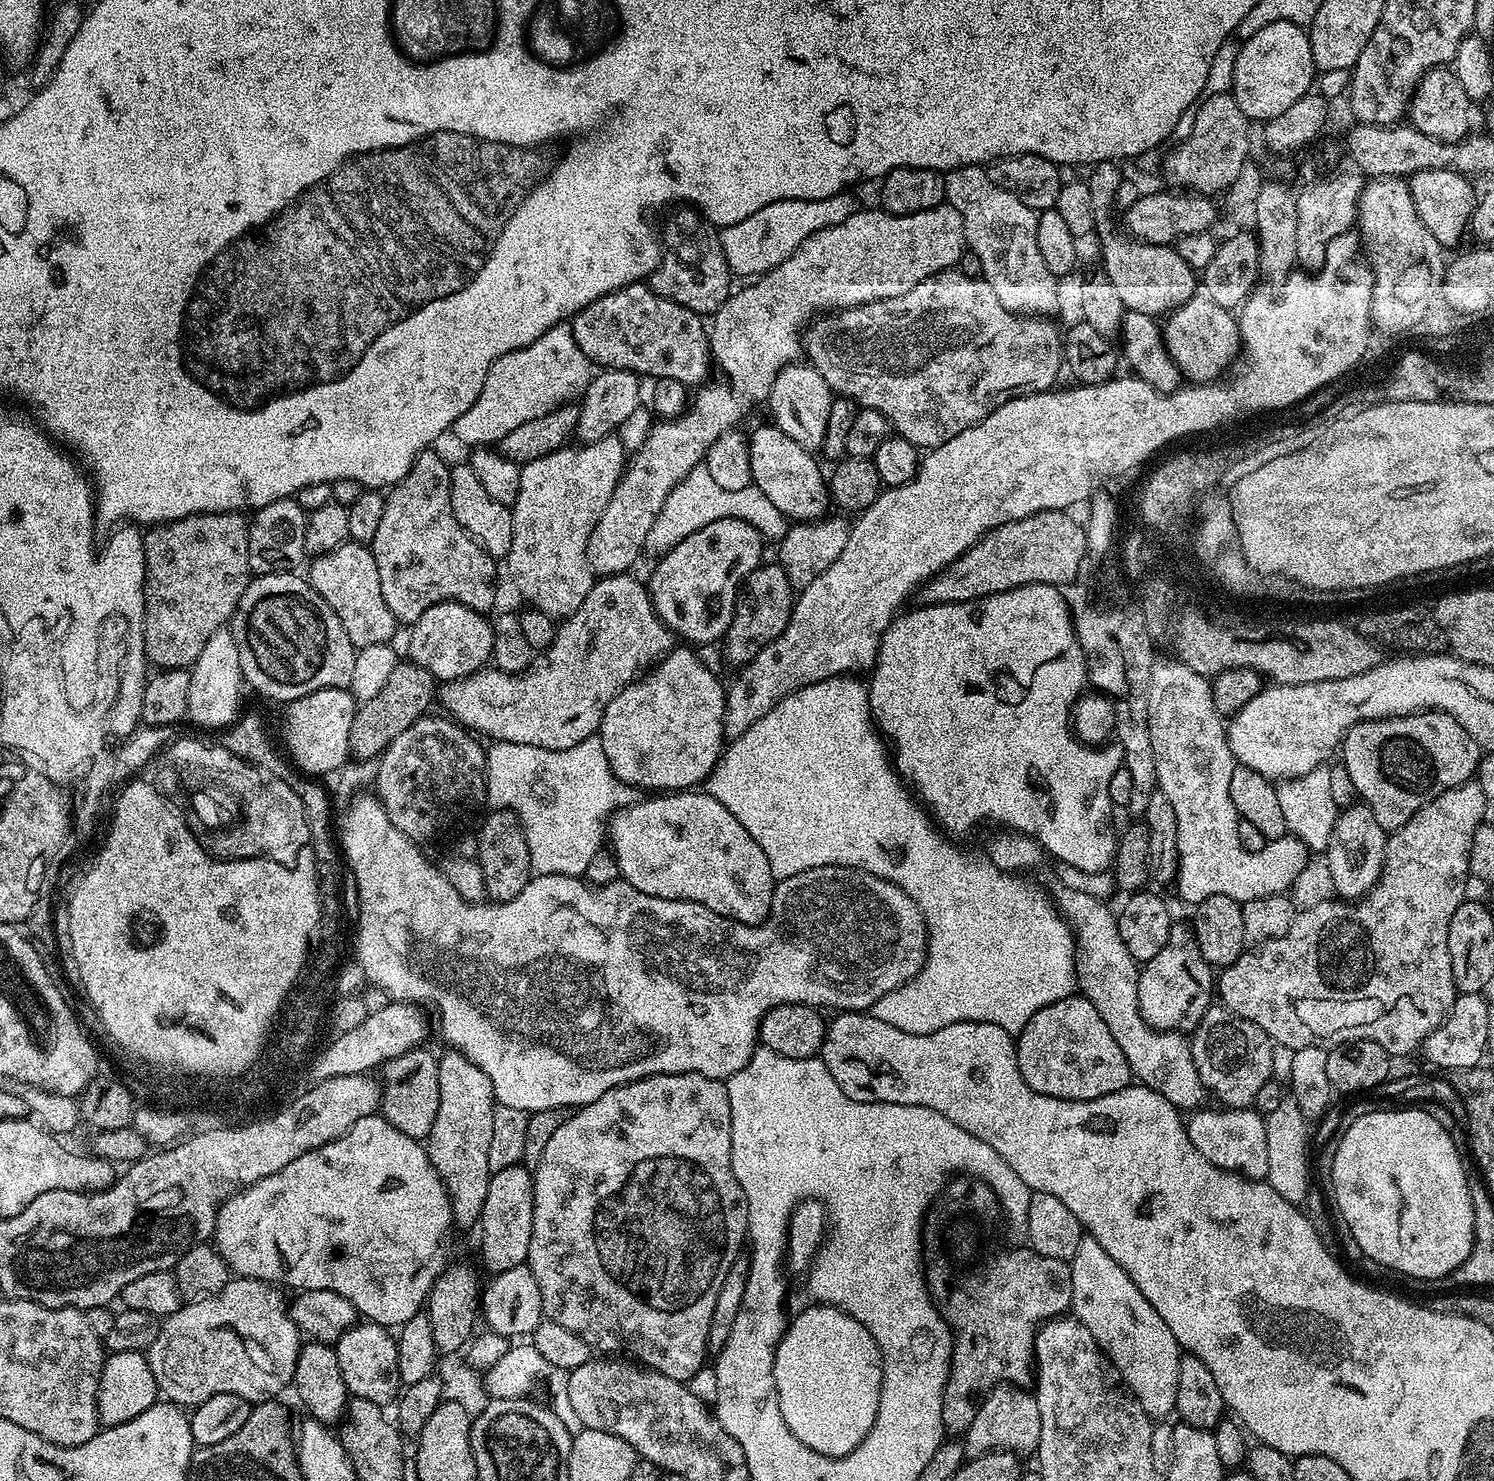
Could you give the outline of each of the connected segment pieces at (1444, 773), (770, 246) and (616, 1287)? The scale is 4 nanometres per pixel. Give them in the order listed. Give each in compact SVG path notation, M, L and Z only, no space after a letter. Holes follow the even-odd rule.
M1425 710L1390 720L1365 720L1355 724L1342 741L1344 768L1359 798L1368 806L1388 834L1396 831L1437 794L1464 783L1474 772L1474 764L1464 760L1468 752L1444 748L1444 740L1432 733L1437 713Z
M841 194L830 198L822 198L821 200L779 200L778 202L770 202L766 206L762 206L762 210L758 210L758 214L750 214L750 218L742 218L742 222L734 222L730 226L720 228L718 239L722 246L722 254L726 254L729 273L733 277L748 276L744 278L755 278L764 275L765 272L774 270L774 266L786 262L786 258L790 258L790 254L794 254L794 250L798 250L798 246L802 246L802 242L806 242L806 238L810 238L810 234L818 234L818 230L838 226L838 222L846 222L846 218L850 218L852 213L857 211L858 204L856 204L855 198L848 195L852 194Z
M697 1072L647 1076L629 1084L619 1084L602 1094L602 1098L577 1107L569 1120L558 1126L546 1150L542 1150L542 1158L534 1165L534 1230L530 1234L526 1267L538 1282L538 1294L542 1294L545 1317L582 1338L597 1353L627 1354L633 1361L652 1371L681 1382L692 1382L704 1364L704 1356L709 1355L708 1335L710 1314L714 1314L714 1298L718 1298L726 1274L740 1255L742 1242L745 1243L747 1239L748 1207L745 1191L732 1168L732 1123L727 1100L725 1083L712 1080L707 1084L704 1076ZM695 1090L710 1095L710 1108L687 1108Z

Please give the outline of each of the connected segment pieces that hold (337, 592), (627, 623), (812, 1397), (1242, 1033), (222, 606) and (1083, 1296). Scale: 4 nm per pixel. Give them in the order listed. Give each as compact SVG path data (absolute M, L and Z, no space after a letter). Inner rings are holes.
M349 542L315 557L311 563L306 571L308 583L324 599L326 606L338 614L346 634L350 634L350 642L357 650L395 641L398 621L394 614L390 614L386 598L382 598L382 578L378 578L378 562L374 562L371 547Z
M632 574L605 576L593 583L582 606L578 606L576 613L563 621L562 630L557 631L551 646L543 649L526 670L504 672L495 666L485 666L461 680L441 683L438 704L457 724L481 737L489 736L489 741L566 750L595 737L610 701L656 661L667 656L673 647L674 633L660 621L645 581L635 580Z
M822 1303L812 1307L816 1308L804 1308L793 1320L791 1317L787 1321L784 1337L776 1344L776 1357L772 1360L772 1381L776 1387L782 1418L786 1426L790 1426L790 1434L794 1434L794 1438L802 1442L805 1448L818 1454L844 1456L849 1450L855 1450L860 1445L862 1437L872 1428L869 1424L856 1424L856 1416L852 1416L852 1412L856 1412L852 1404L856 1404L856 1388L860 1388L860 1384L856 1384L856 1380L840 1380L840 1336L844 1336L844 1328L852 1328L852 1336L860 1340L860 1323L855 1321L848 1324L851 1315L843 1312L841 1308ZM828 1384L832 1384L832 1392L840 1388L836 1396L844 1400L844 1408L836 1408L836 1404L824 1404L824 1388L828 1388Z
M1209 1006L1190 1043L1198 1078L1209 1093L1221 1100L1221 1105L1233 1108L1252 1108L1258 1090L1272 1079L1271 1054L1274 1041L1257 1024L1233 1014L1223 1006Z
M199 512L149 527L144 537L144 655L157 669L187 668L206 650L210 634L221 631L236 613L250 579L249 521L239 512Z
M1081 1235L1078 1250L1074 1250L1070 1263L1070 1308L1075 1319L1081 1320L1086 1330L1094 1334L1098 1346L1120 1371L1129 1392L1149 1418L1160 1422L1168 1415L1171 1417L1178 1398L1178 1366L1182 1349L1174 1334L1170 1334L1170 1326L1162 1322L1158 1310L1154 1310L1138 1286L1134 1286L1130 1274L1126 1274L1126 1270L1122 1270L1122 1266L1098 1246L1094 1237Z

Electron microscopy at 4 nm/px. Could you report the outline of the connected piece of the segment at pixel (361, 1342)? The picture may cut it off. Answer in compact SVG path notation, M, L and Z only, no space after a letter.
M357 1322L345 1330L334 1343L338 1366L342 1369L342 1382L346 1382L349 1393L355 1398L366 1398L366 1402L381 1406L388 1406L388 1403L391 1405L402 1391L396 1349L397 1337L388 1332L391 1331L383 1324Z

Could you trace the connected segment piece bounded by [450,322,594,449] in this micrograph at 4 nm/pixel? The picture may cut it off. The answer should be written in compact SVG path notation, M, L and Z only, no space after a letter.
M571 323L556 324L542 338L530 342L530 346L514 350L494 366L486 374L486 382L482 386L482 394L452 423L451 435L456 435L469 449L499 445L510 430L530 422L533 418L542 418L542 414L550 414L558 406L575 401L587 388L594 375L591 360L578 350L578 342L574 340Z

